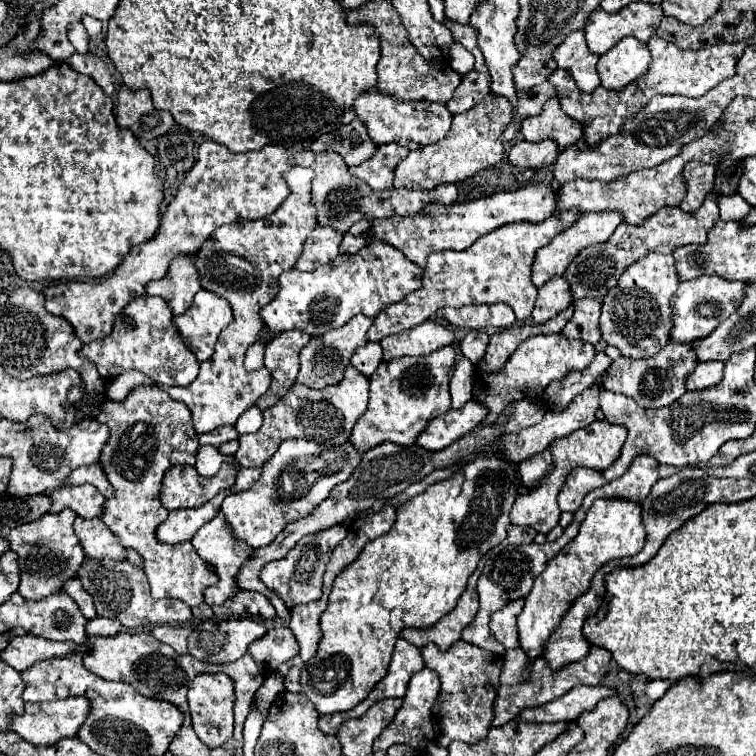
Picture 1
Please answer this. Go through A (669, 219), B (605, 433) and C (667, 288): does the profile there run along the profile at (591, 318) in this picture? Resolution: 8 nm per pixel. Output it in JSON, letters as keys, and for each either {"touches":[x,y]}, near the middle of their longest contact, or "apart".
{"A":{"touches":[587,297]},"B":"apart","C":{"touches":[598,320]}}

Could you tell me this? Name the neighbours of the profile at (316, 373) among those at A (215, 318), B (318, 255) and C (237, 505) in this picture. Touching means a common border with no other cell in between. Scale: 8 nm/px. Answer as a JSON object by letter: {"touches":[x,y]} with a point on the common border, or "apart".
{"A":"apart","B":"apart","C":"apart"}

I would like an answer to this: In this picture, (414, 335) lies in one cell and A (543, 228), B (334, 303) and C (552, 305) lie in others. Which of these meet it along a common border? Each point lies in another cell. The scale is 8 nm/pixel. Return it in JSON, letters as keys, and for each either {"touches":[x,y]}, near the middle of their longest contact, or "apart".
{"A":{"touches":[408,329]},"B":"apart","C":"apart"}

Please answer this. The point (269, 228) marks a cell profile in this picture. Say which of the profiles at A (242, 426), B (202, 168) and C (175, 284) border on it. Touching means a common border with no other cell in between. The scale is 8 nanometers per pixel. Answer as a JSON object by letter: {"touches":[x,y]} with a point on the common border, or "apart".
{"A":{"touches":[242,413]},"B":{"touches":[250,218]},"C":{"touches":[196,272]}}

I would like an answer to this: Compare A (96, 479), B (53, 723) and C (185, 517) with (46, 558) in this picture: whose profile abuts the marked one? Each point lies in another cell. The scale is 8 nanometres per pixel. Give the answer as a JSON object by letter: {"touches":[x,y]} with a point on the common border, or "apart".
{"A":"apart","B":"apart","C":"apart"}

